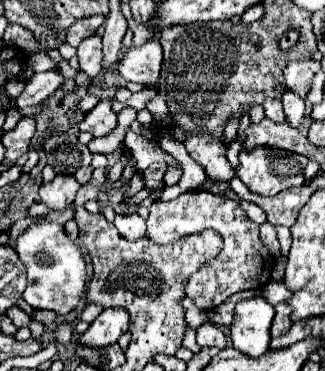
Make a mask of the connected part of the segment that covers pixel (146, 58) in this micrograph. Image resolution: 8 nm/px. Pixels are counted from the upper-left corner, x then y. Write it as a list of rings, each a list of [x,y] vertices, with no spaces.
[[[149,40],[143,46],[129,48],[117,70],[127,82],[139,82],[143,86],[155,86],[163,62],[163,48],[159,40]]]

